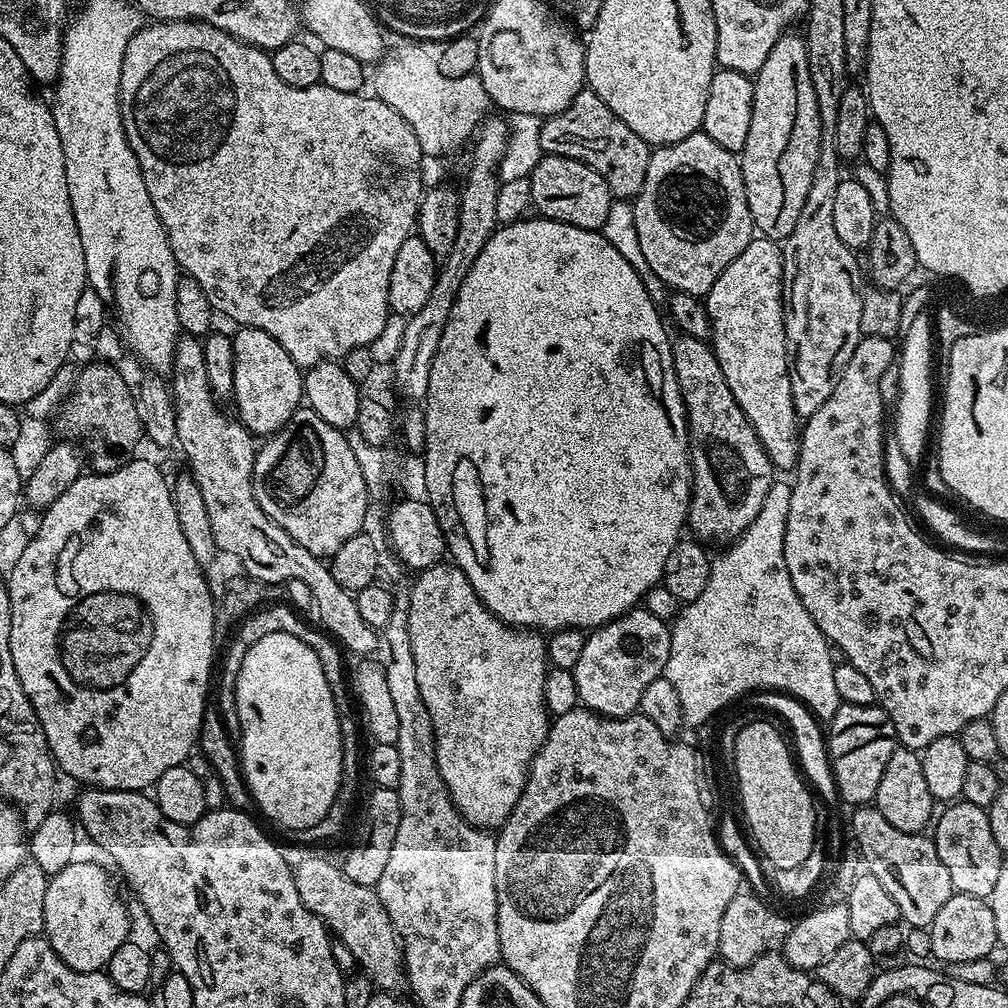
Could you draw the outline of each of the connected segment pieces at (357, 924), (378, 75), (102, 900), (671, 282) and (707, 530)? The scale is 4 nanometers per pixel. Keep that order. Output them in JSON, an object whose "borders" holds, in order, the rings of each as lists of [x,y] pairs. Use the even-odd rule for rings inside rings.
{"borders":[[[[306,858],[293,869],[295,885],[302,904],[313,914],[328,925],[331,933],[352,952],[357,965],[368,975],[373,985],[384,992],[398,992],[407,985],[407,973],[404,968],[403,949],[400,946],[399,937],[393,929],[389,914],[378,898],[375,889],[361,886],[358,882],[346,877],[343,867],[337,863],[332,864],[324,858]]],[[[400,42],[396,49],[389,51],[375,65],[376,73],[371,73],[370,84],[373,84],[376,99],[386,102],[390,110],[398,110],[402,118],[414,130],[414,138],[418,138],[418,146],[425,157],[444,156],[455,150],[466,140],[471,141],[474,133],[485,119],[484,107],[489,107],[490,101],[482,86],[479,75],[473,74],[462,78],[446,78],[442,70],[438,70],[435,55],[427,52],[425,45],[420,42]]],[[[77,858],[70,866],[51,873],[46,886],[46,902],[42,906],[44,915],[44,939],[50,942],[54,954],[66,966],[79,972],[98,972],[107,969],[110,958],[114,958],[114,950],[122,946],[130,938],[128,932],[128,908],[120,901],[108,872],[100,864],[92,860]]],[[[702,130],[682,142],[661,144],[652,152],[646,182],[632,208],[643,257],[673,293],[707,297],[718,274],[754,239],[737,153],[718,146]]],[[[685,334],[677,337],[672,340],[674,374],[688,415],[688,455],[692,457],[692,500],[688,504],[687,527],[701,542],[732,542],[758,518],[774,479],[774,469],[754,426],[750,426],[750,418],[742,414],[742,406],[738,406],[738,398],[734,398],[722,374],[711,343]]]]}

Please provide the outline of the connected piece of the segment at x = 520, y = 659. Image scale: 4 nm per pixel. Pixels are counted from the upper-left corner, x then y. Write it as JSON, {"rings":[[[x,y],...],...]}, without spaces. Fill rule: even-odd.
{"rings":[[[441,562],[433,568],[425,568],[419,573],[416,585],[408,592],[408,621],[410,622],[410,646],[414,646],[414,671],[418,677],[418,690],[422,694],[422,702],[426,702],[426,710],[430,710],[430,722],[436,735],[436,765],[440,777],[447,788],[456,808],[475,828],[499,830],[508,821],[508,816],[520,800],[522,790],[528,781],[528,771],[536,751],[542,747],[548,737],[550,713],[544,701],[544,683],[550,667],[548,645],[539,631],[518,628],[511,624],[503,624],[478,598],[474,586],[466,578],[466,574],[455,563]]]}

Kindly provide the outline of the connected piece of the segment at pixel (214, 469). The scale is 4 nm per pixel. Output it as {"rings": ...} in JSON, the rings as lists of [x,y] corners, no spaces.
{"rings":[[[181,335],[176,343],[176,353],[172,359],[170,373],[170,391],[173,406],[176,408],[177,441],[178,448],[184,451],[188,459],[187,471],[196,480],[198,489],[202,492],[203,501],[206,502],[206,511],[210,518],[210,527],[213,530],[213,538],[219,551],[224,556],[233,556],[241,564],[247,575],[255,580],[270,582],[271,584],[287,585],[290,580],[304,583],[312,595],[312,608],[320,615],[319,623],[323,631],[335,638],[345,649],[357,652],[357,657],[368,658],[378,648],[377,629],[366,626],[359,614],[356,598],[353,593],[346,591],[338,582],[334,582],[334,574],[331,567],[321,557],[310,554],[306,546],[298,546],[282,526],[278,526],[258,506],[258,498],[254,498],[254,486],[252,485],[252,471],[256,461],[257,441],[251,432],[240,423],[239,419],[227,416],[220,409],[221,401],[210,390],[210,378],[206,378],[206,362],[204,361],[203,343],[195,336]]]}

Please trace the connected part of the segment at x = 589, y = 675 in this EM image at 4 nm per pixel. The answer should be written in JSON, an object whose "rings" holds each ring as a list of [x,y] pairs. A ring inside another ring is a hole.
{"rings":[[[643,606],[631,608],[626,614],[614,618],[600,628],[593,628],[587,633],[587,640],[579,655],[572,677],[576,679],[580,704],[591,712],[597,712],[601,718],[630,716],[639,709],[642,693],[654,678],[664,675],[664,667],[670,658],[671,627],[662,618],[654,618],[650,610]]]}

